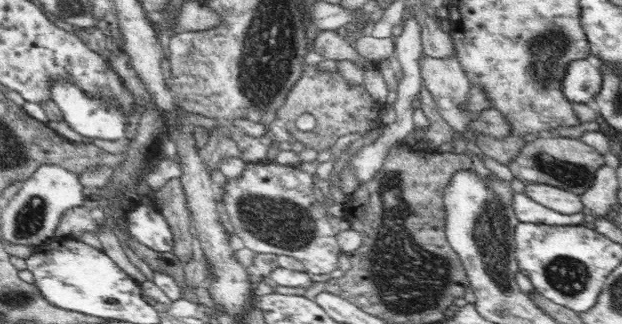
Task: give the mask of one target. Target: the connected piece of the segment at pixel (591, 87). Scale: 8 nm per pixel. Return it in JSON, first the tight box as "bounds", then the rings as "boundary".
{"bounds":[560,54,603,112],"boundary":[[[591,54],[589,58],[574,60],[568,66],[567,74],[560,84],[568,101],[590,105],[598,112],[594,95],[599,93],[603,82],[601,62]]]}

